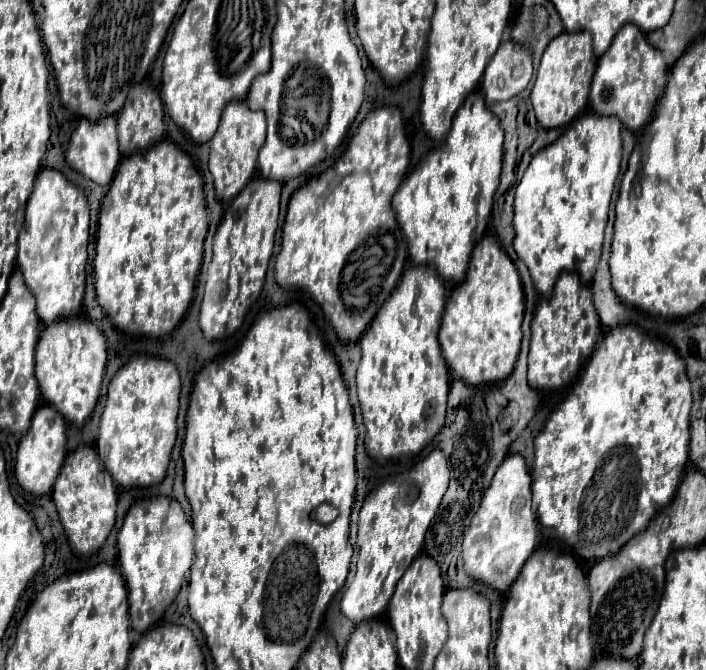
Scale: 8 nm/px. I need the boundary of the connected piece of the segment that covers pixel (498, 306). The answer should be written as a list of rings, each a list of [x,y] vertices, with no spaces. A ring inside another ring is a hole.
[[[488,235],[476,245],[468,265],[468,275],[452,293],[444,309],[440,345],[442,357],[452,375],[472,387],[504,381],[512,373],[520,353],[522,317],[524,291],[518,269],[500,247],[496,237]]]

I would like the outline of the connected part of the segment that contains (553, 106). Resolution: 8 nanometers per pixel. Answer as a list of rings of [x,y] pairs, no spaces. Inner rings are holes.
[[[588,31],[580,33],[562,33],[550,41],[542,55],[542,63],[538,67],[538,77],[532,89],[532,105],[536,111],[536,119],[544,129],[566,127],[580,117],[588,103],[590,81],[596,71],[596,57],[592,53],[592,35]]]

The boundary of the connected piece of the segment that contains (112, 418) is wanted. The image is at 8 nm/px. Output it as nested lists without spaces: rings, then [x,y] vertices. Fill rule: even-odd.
[[[134,357],[110,381],[98,431],[98,457],[122,489],[152,487],[166,477],[170,453],[178,435],[180,373],[170,361]]]

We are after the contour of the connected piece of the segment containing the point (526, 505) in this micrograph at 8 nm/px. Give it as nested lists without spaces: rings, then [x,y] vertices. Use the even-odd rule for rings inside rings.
[[[508,455],[498,467],[492,485],[484,493],[480,509],[476,511],[464,537],[462,557],[466,573],[472,579],[490,585],[500,595],[510,589],[538,541],[538,523],[530,507],[530,481],[524,459],[520,455]]]

